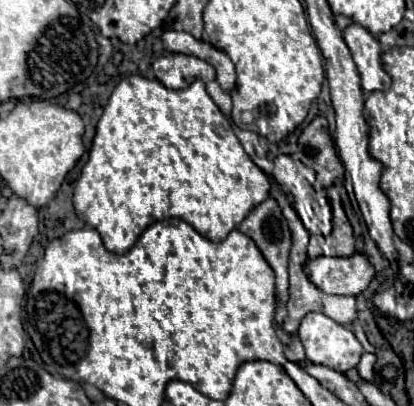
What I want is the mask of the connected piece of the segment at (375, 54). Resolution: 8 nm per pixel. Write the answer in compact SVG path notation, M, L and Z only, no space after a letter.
M352 23L344 29L344 41L358 67L362 89L368 93L386 91L390 87L392 79L380 63L382 49L380 49L378 39L366 27Z

